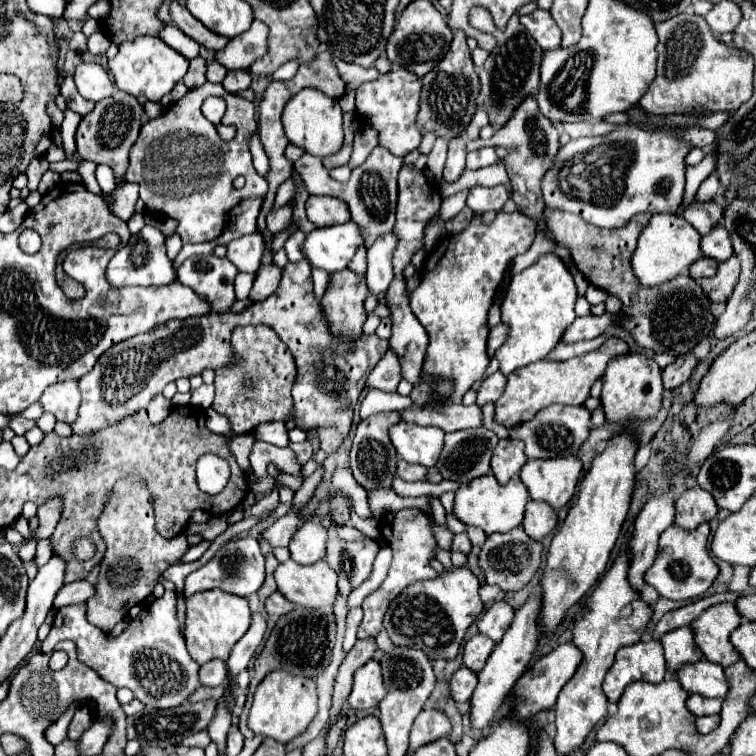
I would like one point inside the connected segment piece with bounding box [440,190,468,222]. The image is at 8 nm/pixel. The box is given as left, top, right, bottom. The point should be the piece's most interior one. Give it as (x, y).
(451, 206)

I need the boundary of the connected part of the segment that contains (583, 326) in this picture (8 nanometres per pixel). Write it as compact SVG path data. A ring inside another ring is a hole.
M602 314L602 316L584 316L584 318L576 318L572 326L568 326L568 330L564 330L564 340L560 342L580 342L580 340L592 340L600 334L606 332L606 328L612 322L618 322L620 316L610 316L610 314Z

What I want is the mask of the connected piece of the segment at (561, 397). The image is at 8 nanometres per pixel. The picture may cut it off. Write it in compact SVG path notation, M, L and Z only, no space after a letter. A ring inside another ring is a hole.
M608 338L600 348L580 354L576 358L570 358L566 362L540 360L540 362L534 362L530 366L516 370L514 374L508 376L506 390L496 400L496 422L506 428L512 428L520 422L534 418L538 410L550 404L574 404L574 406L584 404L584 400L590 396L590 386L594 384L594 380L598 380L604 374L608 362L614 356L620 356L626 352L628 352L628 344L624 340Z

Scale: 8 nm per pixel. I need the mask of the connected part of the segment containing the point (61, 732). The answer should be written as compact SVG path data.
M72 706L64 716L58 718L58 722L54 722L52 726L48 726L48 728L44 730L44 732L46 732L46 738L48 738L54 746L60 744L60 742L66 738L66 730L68 730L68 724L70 724L70 720L72 720L74 708L76 708L76 706Z

